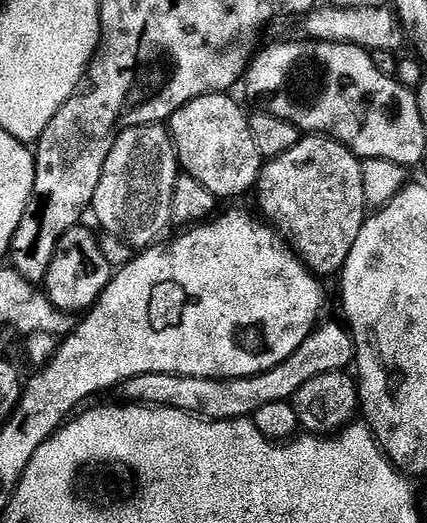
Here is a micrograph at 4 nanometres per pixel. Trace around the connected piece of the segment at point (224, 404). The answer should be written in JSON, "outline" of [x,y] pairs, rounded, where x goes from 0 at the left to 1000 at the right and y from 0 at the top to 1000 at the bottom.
{"outline":[[[754,618],[653,700],[557,727],[487,727],[464,719],[403,719],[400,715],[326,715],[279,736],[279,751],[295,774],[342,780],[407,780],[475,803],[569,803],[588,799],[632,769],[684,767],[696,748],[728,723],[747,723],[768,711],[808,711],[829,694],[827,646],[815,625]]]}

